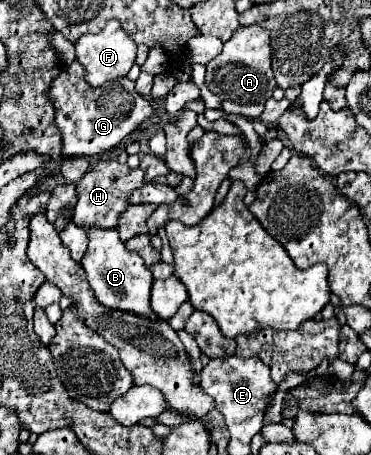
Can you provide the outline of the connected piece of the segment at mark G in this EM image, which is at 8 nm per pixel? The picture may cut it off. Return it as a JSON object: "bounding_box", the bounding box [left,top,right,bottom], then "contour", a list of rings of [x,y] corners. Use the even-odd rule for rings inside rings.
{"bounding_box":[49,64,153,158],"contour":[[[81,64],[65,66],[59,78],[55,78],[49,96],[57,110],[55,122],[63,134],[63,158],[99,156],[115,148],[127,134],[131,134],[153,114],[151,102],[135,92],[135,82],[129,78],[119,78],[107,86],[91,88],[85,80],[85,68]]]}

